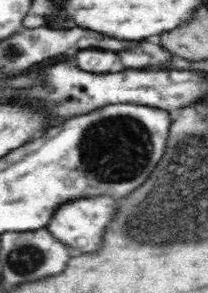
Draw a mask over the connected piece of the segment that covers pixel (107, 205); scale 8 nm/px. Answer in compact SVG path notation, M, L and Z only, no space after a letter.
M97 195L97 197L81 197L77 201L71 203L63 203L55 215L51 216L46 229L49 233L60 241L63 245L75 247L81 253L87 251L97 251L101 247L101 237L103 231L107 227L107 223L111 221L111 215L115 213L115 201L109 195Z

